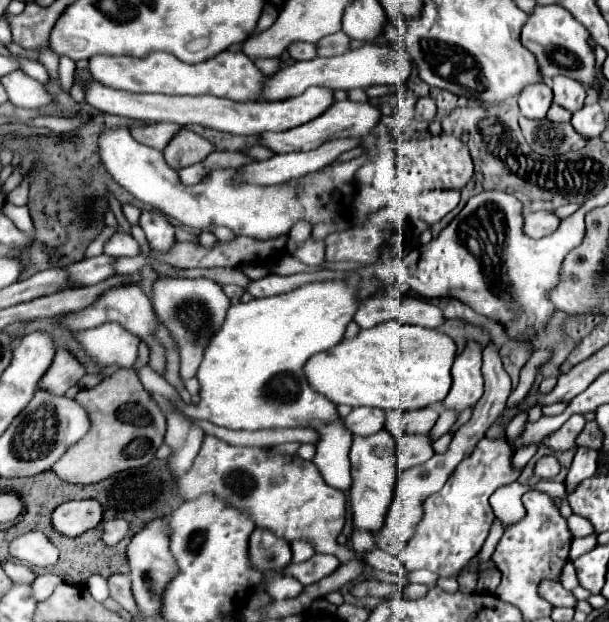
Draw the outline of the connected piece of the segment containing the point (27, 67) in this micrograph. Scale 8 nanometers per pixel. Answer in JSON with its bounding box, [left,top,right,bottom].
[17,58,49,84]

